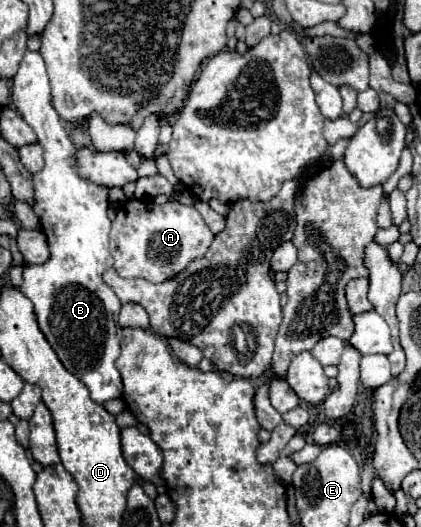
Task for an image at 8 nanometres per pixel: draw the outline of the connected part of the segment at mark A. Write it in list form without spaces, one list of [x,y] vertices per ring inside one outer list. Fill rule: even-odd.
[[[132,199],[118,209],[116,219],[112,221],[110,253],[120,277],[142,277],[150,283],[164,283],[184,271],[192,259],[202,257],[212,239],[214,233],[194,207],[176,201],[156,205],[152,201]]]

